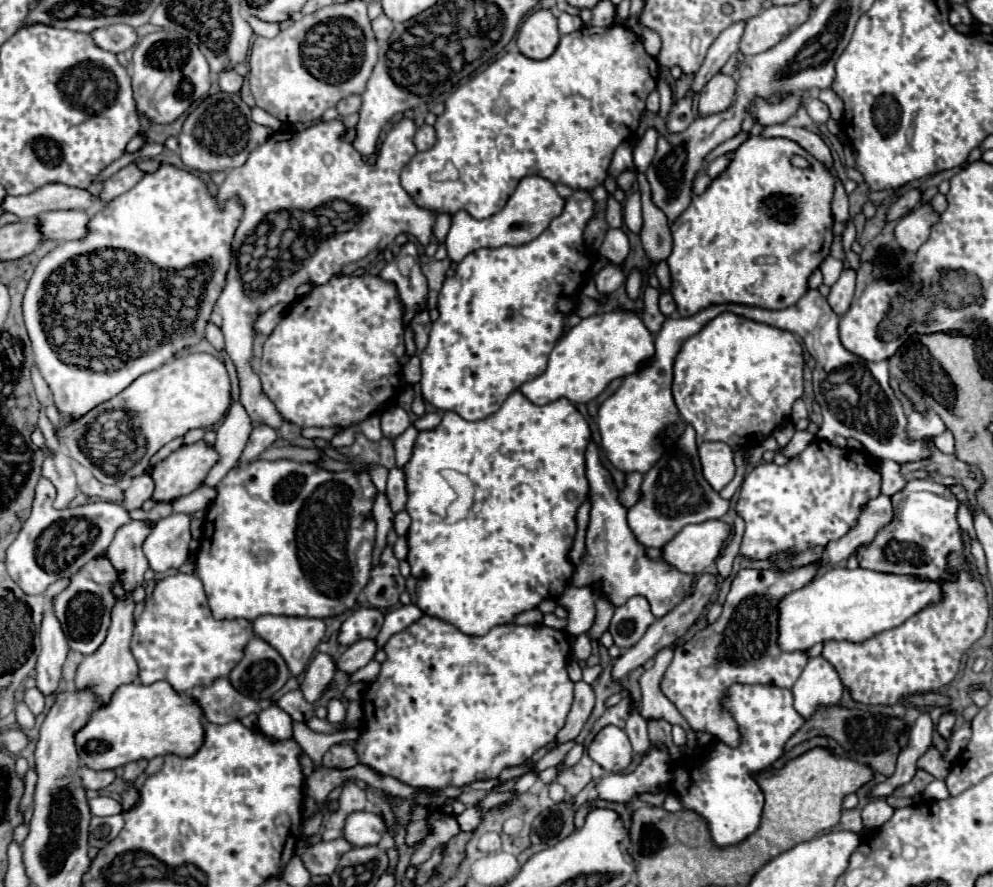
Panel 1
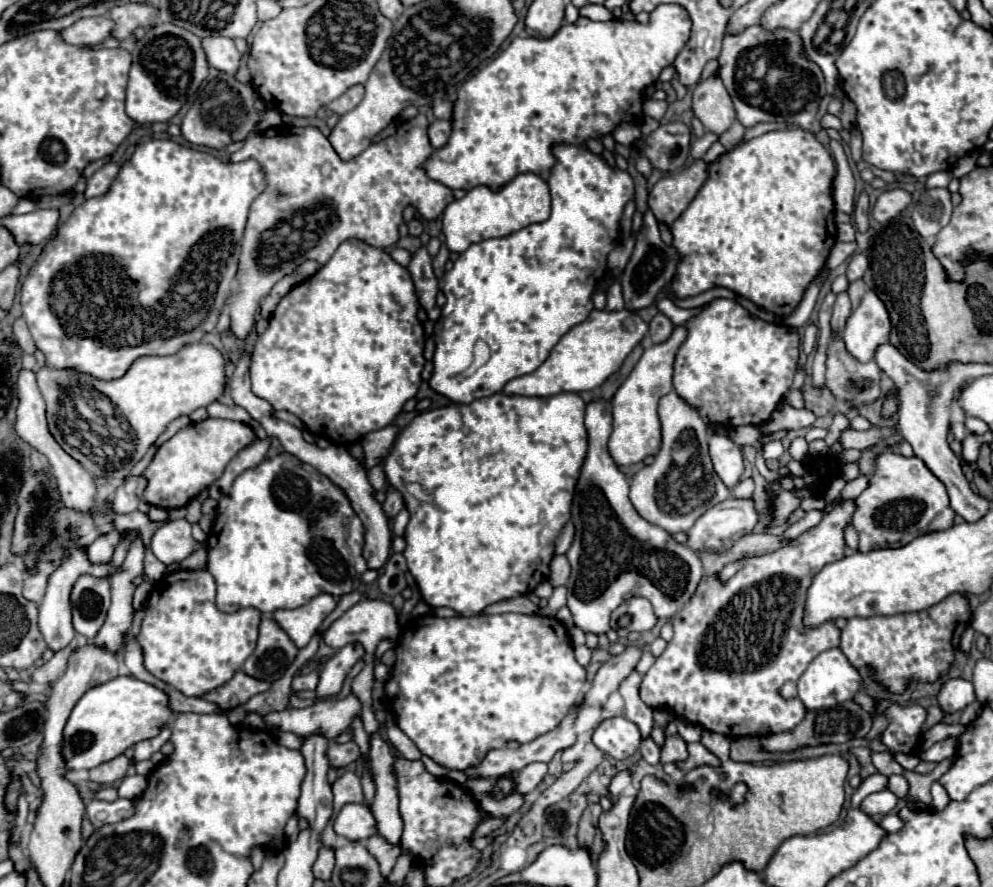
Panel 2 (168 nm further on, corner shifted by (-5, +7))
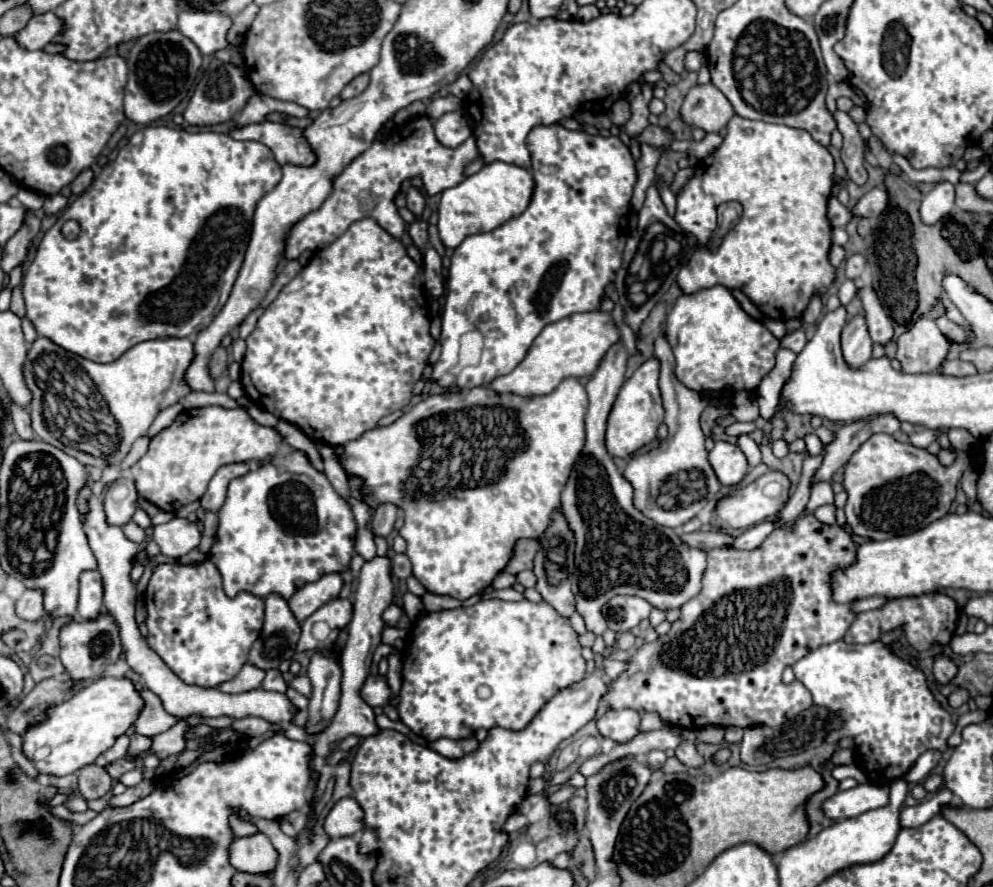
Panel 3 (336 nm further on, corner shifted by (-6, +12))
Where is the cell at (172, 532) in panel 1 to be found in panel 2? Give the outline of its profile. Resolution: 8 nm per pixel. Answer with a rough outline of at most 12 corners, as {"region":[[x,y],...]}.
{"region":[[186,519],[164,523],[150,549],[164,565],[196,549]]}

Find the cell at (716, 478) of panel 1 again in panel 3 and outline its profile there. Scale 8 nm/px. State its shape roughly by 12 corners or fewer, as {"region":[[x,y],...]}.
{"region":[[715,442],[709,464],[723,486],[737,486],[749,470],[745,454]]}

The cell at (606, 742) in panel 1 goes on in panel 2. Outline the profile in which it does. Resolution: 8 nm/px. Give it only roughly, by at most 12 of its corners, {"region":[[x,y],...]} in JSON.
{"region":[[626,717],[598,725],[592,743],[614,759],[628,759],[642,737]]}

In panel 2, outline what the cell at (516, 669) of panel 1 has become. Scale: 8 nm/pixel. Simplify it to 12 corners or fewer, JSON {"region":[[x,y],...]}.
{"region":[[544,615],[412,619],[384,699],[440,767],[552,731],[586,669]]}

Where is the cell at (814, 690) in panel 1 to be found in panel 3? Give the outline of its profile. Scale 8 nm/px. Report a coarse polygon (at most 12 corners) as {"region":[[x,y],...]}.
{"region":[[881,640],[793,664],[871,784],[947,750],[955,722]]}

